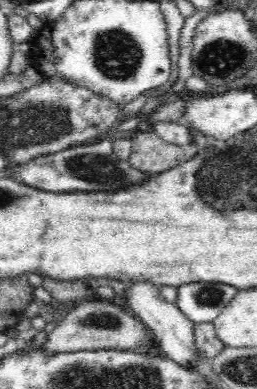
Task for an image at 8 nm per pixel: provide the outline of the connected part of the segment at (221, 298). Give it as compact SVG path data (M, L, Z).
M193 282L177 288L176 304L195 323L213 322L238 292L226 283Z

